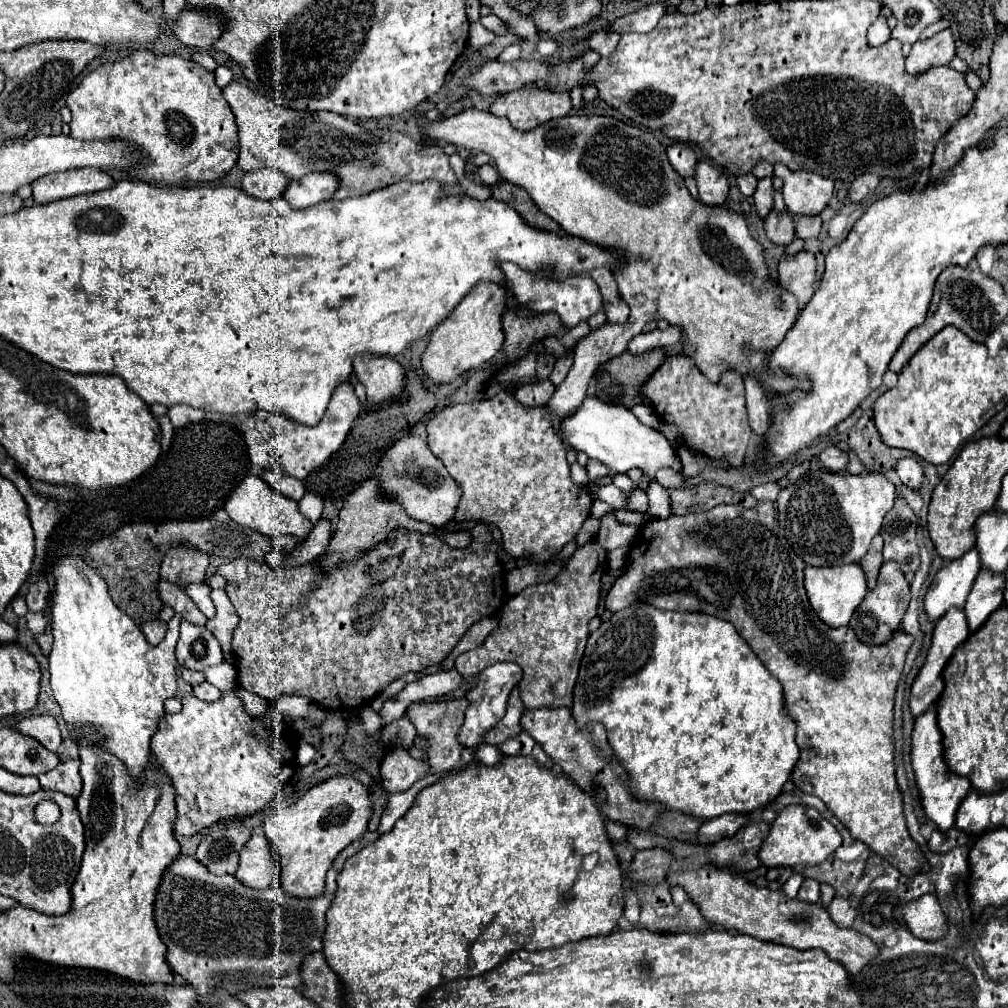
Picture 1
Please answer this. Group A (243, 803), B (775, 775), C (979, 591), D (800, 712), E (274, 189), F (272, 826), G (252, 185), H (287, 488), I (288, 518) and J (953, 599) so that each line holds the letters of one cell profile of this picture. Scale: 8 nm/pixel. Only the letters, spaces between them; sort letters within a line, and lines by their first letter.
A
B
C
D
E G
F
H
I
J

